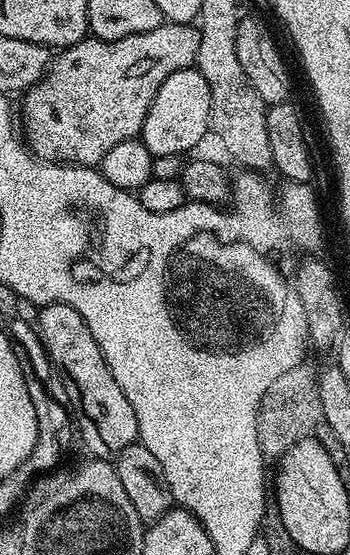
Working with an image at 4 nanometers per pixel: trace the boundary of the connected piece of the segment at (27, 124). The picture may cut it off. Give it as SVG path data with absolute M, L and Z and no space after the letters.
M161 23L158 29L150 29L150 33L134 33L130 37L122 37L113 43L107 43L105 39L95 37L85 37L80 42L75 43L73 47L65 47L59 52L60 55L56 60L47 64L43 77L38 80L27 91L23 92L24 99L24 131L22 127L22 139L26 144L27 150L36 156L37 160L46 163L67 163L73 167L95 167L99 168L100 162L106 157L106 153L110 153L110 149L114 149L114 145L122 145L122 141L134 139L139 136L142 125L146 121L146 113L150 109L150 105L154 101L154 97L158 93L158 89L162 85L162 81L166 81L166 77L170 77L170 73L178 73L182 69L193 66L196 62L196 54L198 53L198 41L200 40L199 30L191 23Z

